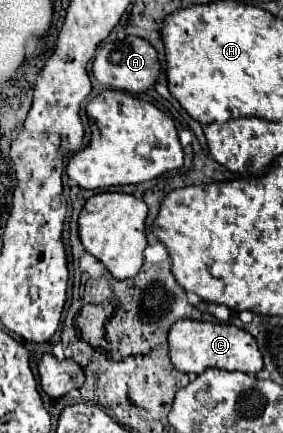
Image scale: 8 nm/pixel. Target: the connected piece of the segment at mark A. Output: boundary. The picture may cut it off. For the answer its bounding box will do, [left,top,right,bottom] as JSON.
[91,36,161,94]

